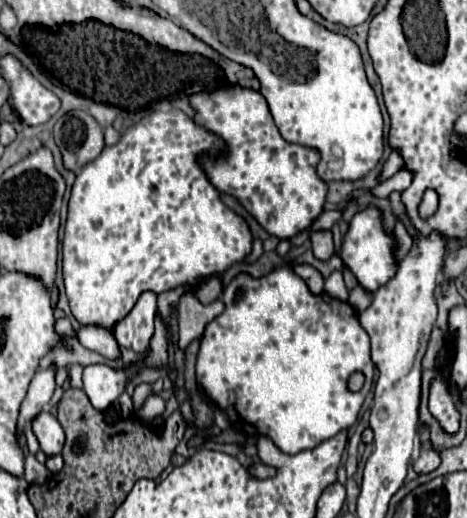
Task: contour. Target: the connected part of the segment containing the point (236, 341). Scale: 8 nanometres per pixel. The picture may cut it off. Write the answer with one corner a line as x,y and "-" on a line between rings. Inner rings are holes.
278,268
278,270
272,270
270,274
266,274
262,278
252,278
250,274
242,272
224,288
222,298
226,302
226,310
220,316
216,316
212,322
208,322
208,326
204,328
204,334
200,338
200,352
198,352
198,362
196,362
196,378
198,378
200,388
208,394
208,398
220,410
224,410
224,414
228,416
228,420
230,420
230,424
234,428
238,428
240,432
250,434
250,436
254,436
254,434
268,436
286,454
296,454
296,452
302,452
302,450
318,446
322,440
328,440
328,438
336,436
340,430
348,430
358,420
358,412
360,412
360,408
364,404
364,398
366,398
370,386
372,386
374,364
370,360
370,338
368,338
366,330
360,326
356,310
348,302
332,298
326,292
322,292
318,296
312,294
308,290
306,282
298,274
294,274
292,268
-
238,288
242,288
244,296
240,300
234,300
-
352,372
364,372
364,376
366,376
366,382
364,382
362,390
358,390
358,392
350,392
348,390
348,378
350,378

